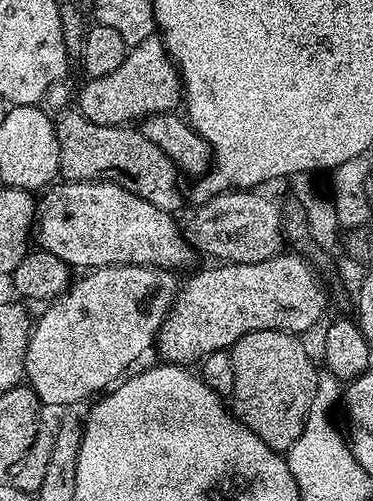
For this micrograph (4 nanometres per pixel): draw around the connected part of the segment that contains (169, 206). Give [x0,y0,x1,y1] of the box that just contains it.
[54,111,184,213]

